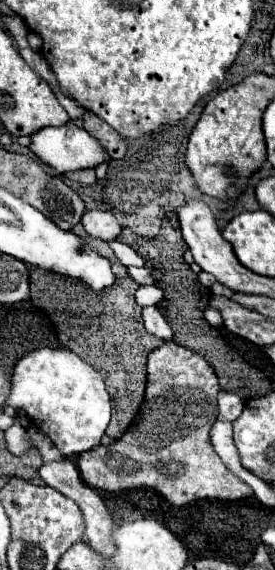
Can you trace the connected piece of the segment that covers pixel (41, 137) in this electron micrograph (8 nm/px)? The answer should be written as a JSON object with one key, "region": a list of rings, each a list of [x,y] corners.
{"region":[[[68,121],[62,127],[44,127],[36,131],[30,139],[30,151],[46,165],[56,169],[60,175],[68,171],[80,171],[80,169],[94,169],[104,161],[110,161],[106,149],[100,145],[96,137],[92,137],[86,129],[76,127],[72,121]]]}

